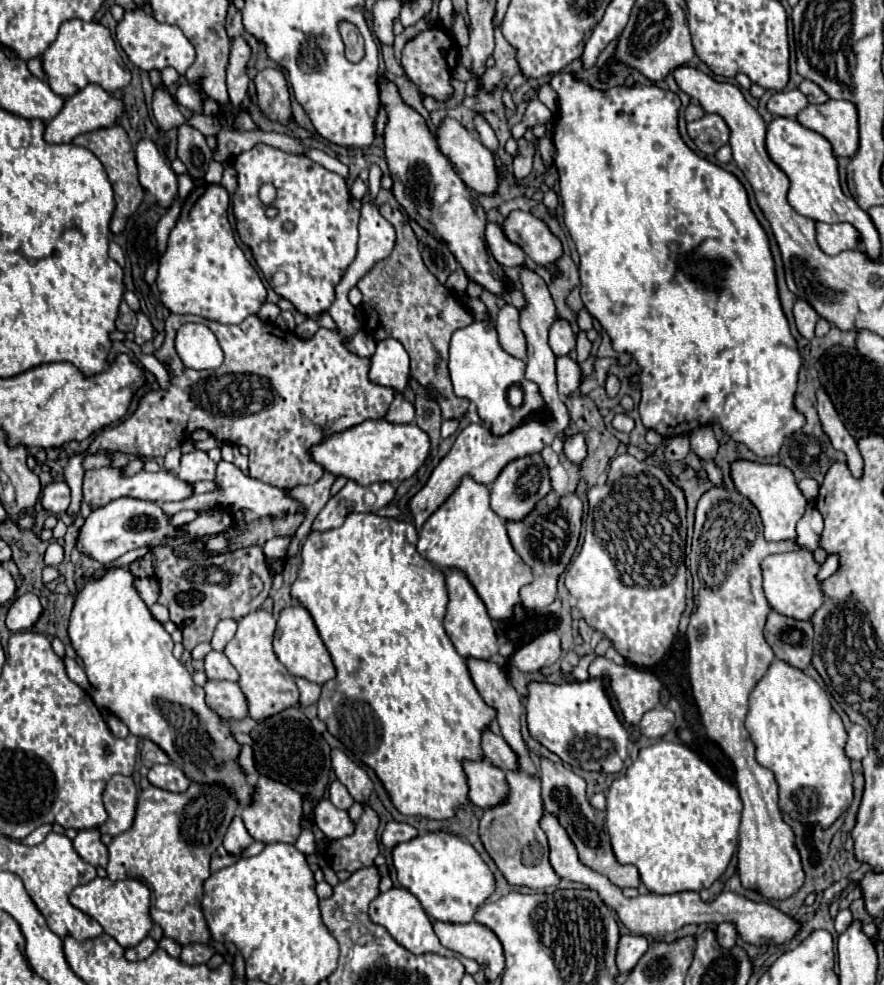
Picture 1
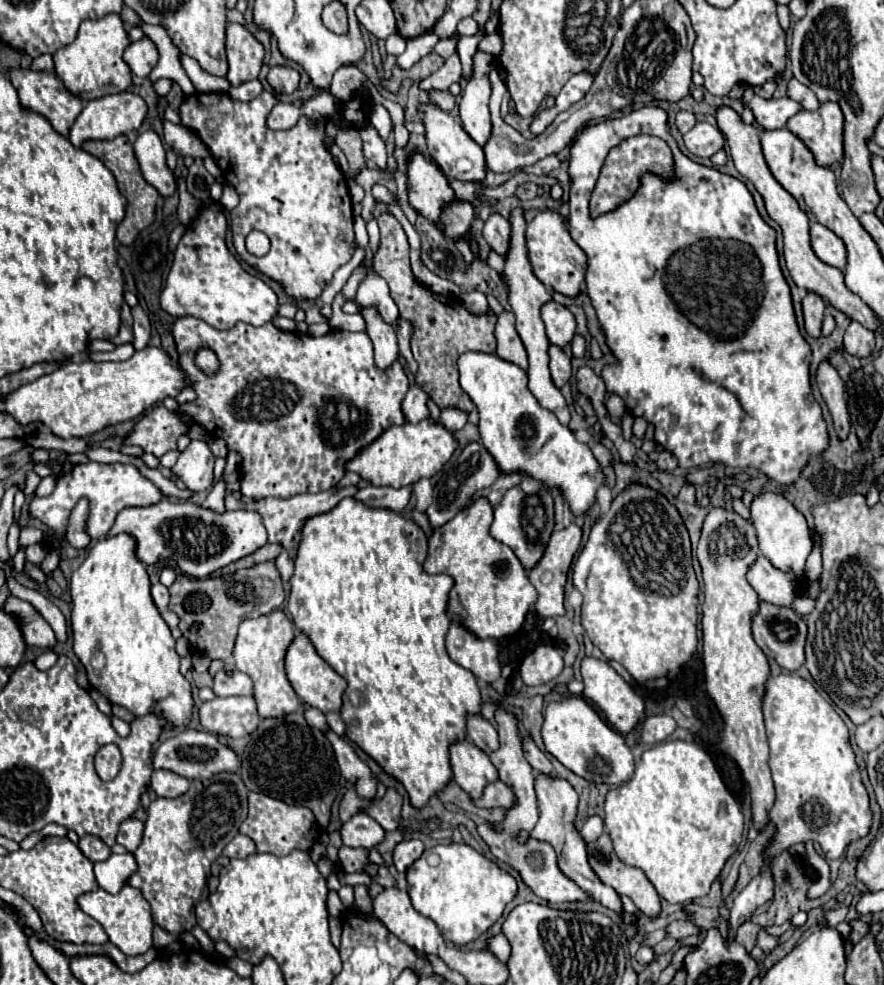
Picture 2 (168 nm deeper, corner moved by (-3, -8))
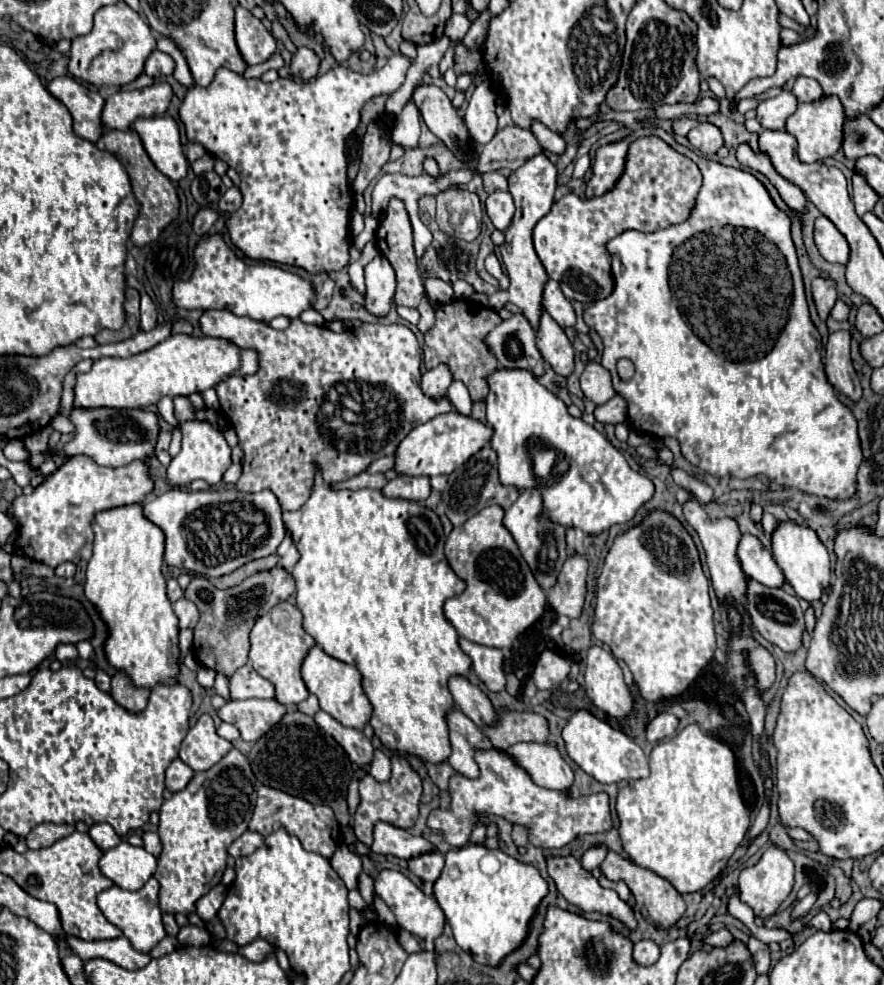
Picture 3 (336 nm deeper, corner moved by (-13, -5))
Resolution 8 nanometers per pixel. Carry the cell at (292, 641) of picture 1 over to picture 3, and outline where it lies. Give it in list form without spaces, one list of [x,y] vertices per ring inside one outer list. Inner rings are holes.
[[[313,645],[307,653],[307,657],[303,659],[301,677],[307,685],[307,689],[317,695],[321,709],[327,711],[341,725],[355,727],[355,729],[363,729],[367,725],[369,715],[371,715],[371,705],[361,689],[361,673],[353,665],[337,661],[331,655],[327,655],[319,645]]]

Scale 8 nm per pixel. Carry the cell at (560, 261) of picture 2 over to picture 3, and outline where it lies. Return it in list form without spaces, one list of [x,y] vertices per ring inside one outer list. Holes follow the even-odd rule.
[[[639,137],[631,141],[625,159],[625,171],[615,187],[601,197],[581,199],[573,193],[553,203],[551,211],[535,225],[535,251],[547,271],[557,281],[567,299],[593,303],[613,291],[611,261],[605,243],[625,229],[657,231],[685,221],[701,187],[699,167],[677,153],[663,139]]]

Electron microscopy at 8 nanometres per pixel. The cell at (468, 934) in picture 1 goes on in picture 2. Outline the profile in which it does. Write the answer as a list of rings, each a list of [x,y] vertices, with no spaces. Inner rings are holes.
[[[503,934],[491,938],[491,940],[489,940],[489,948],[491,948],[491,952],[493,952],[501,962],[507,962],[507,960],[509,960],[511,944],[509,944],[509,940],[507,940]]]

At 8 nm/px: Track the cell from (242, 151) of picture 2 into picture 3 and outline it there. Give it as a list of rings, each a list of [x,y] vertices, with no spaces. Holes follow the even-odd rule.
[[[395,53],[383,69],[371,75],[359,75],[343,65],[337,65],[329,73],[301,83],[289,77],[263,83],[261,79],[243,79],[229,69],[219,69],[209,87],[193,85],[187,91],[181,105],[183,109],[179,109],[187,139],[193,143],[199,141],[211,155],[223,159],[241,177],[243,203],[235,213],[231,213],[227,229],[231,241],[247,257],[301,267],[311,275],[339,271],[349,265],[353,187],[347,179],[345,143],[359,125],[361,107],[371,97],[397,91],[403,85],[411,63],[413,61],[409,57]]]

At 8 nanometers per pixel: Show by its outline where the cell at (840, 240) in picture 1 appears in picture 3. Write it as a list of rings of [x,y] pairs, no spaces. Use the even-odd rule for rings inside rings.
[[[823,215],[815,221],[815,243],[819,253],[829,263],[845,265],[849,261],[849,243],[845,241],[843,233]]]

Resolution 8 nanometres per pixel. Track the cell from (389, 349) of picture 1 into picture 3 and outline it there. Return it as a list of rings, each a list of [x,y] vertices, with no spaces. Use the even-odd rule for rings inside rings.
[[[377,255],[365,267],[365,285],[365,309],[373,317],[385,317],[395,297],[395,271],[385,257]]]

